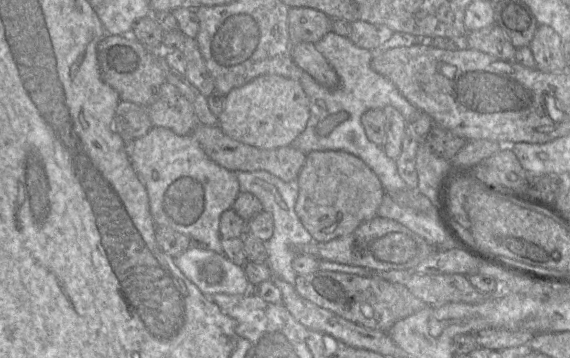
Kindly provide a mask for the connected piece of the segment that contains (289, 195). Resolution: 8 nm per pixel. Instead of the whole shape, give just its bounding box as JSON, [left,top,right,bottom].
[235,170,312,285]

